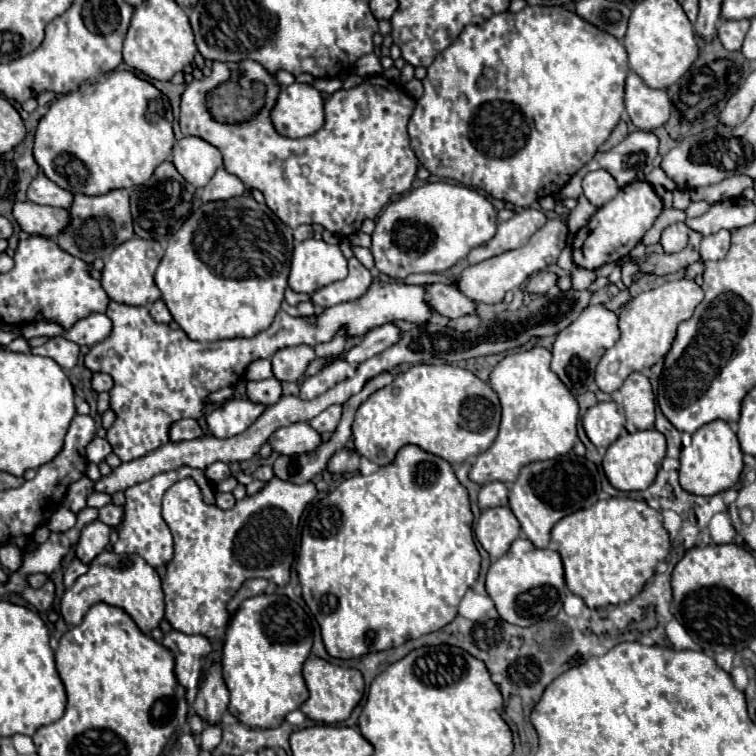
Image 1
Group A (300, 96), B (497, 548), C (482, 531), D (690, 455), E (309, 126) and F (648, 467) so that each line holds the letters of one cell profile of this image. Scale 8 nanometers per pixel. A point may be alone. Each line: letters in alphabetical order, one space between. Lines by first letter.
A E
B C
D
F

